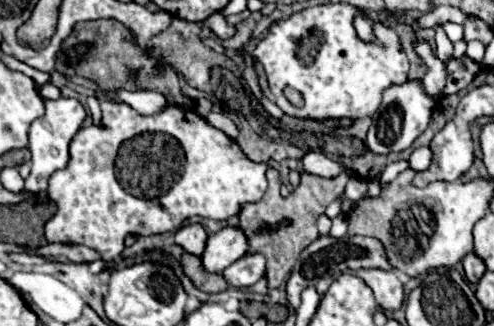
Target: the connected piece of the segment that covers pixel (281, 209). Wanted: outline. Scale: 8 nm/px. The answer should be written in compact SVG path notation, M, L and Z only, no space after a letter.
M267 168L267 180L269 188L265 196L257 204L245 204L239 210L239 228L247 236L247 254L263 254L267 258L265 266L265 278L269 288L277 288L285 282L287 274L291 272L293 264L297 262L299 254L315 240L319 238L317 232L317 218L325 212L325 208L343 194L347 180L351 178L349 172L341 172L335 178L321 178L313 174L301 172L301 184L283 198L279 194L281 186L281 174L275 168Z

